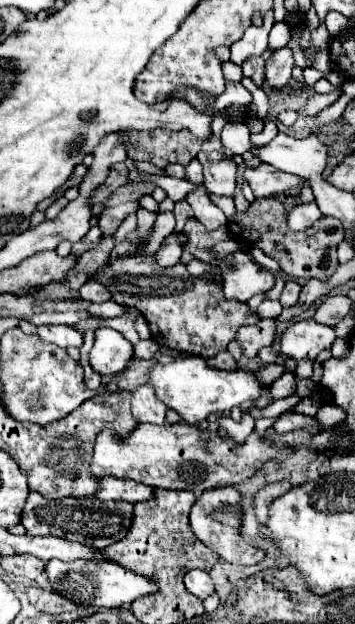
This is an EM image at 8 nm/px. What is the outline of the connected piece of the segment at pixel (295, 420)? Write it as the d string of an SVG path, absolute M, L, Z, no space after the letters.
M284 412L277 417L275 424L270 429L270 433L285 433L296 429L307 429L310 427L315 427L318 432L323 430L314 418L297 413Z

